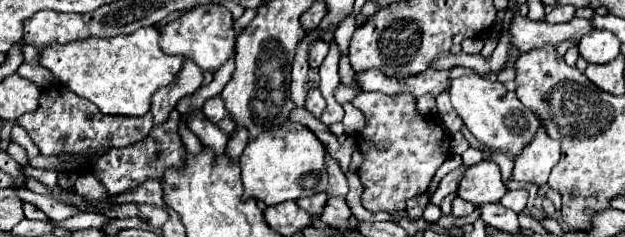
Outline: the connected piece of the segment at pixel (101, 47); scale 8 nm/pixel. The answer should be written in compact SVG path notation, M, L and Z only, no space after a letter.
M154 27L138 29L130 35L116 35L110 39L84 39L66 45L50 45L40 53L40 65L50 69L70 91L92 101L102 113L142 117L150 111L150 99L156 89L174 83L184 59L178 55L166 55L160 49L160 31Z

